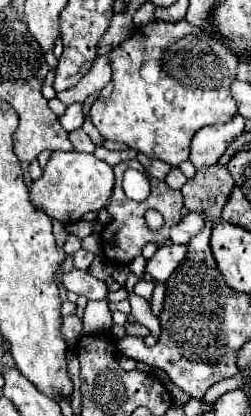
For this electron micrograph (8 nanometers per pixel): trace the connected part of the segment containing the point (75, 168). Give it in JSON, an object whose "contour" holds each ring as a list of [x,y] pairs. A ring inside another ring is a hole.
{"contour":[[[72,150],[72,152],[52,152],[46,170],[36,182],[32,182],[30,194],[34,206],[44,208],[44,212],[50,218],[60,220],[62,224],[72,224],[80,220],[82,214],[104,208],[112,196],[112,188],[114,188],[114,170],[110,164],[94,158],[92,154],[80,154]]]}

